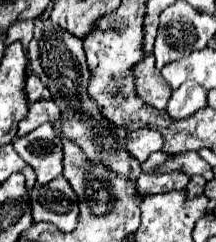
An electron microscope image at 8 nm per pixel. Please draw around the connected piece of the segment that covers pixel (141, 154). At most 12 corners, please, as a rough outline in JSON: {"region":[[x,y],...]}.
{"region":[[152,128],[130,132],[130,154],[144,162],[162,150],[162,134]]}

